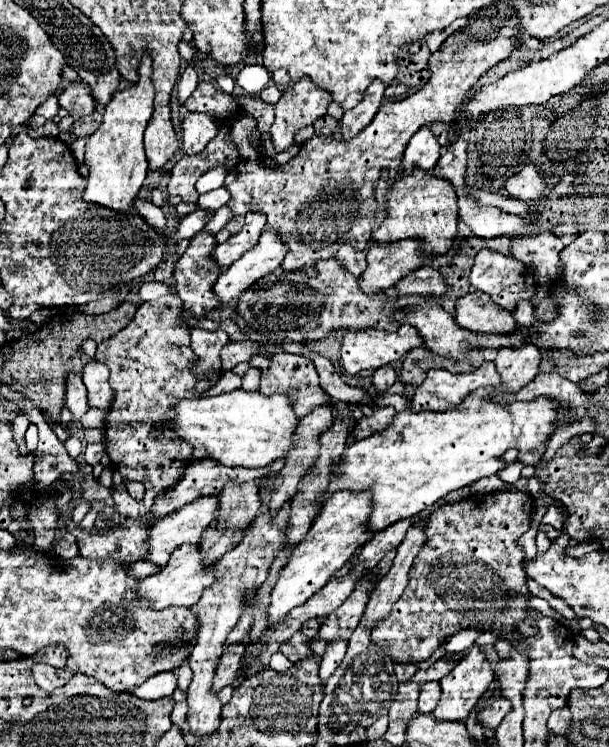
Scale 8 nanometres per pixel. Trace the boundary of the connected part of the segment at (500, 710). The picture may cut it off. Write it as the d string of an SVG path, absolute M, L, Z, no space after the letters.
M495 698L495 706L487 706L483 710L479 710L479 722L481 726L487 726L491 730L495 730L501 720L509 714L511 710L511 702L505 698Z

